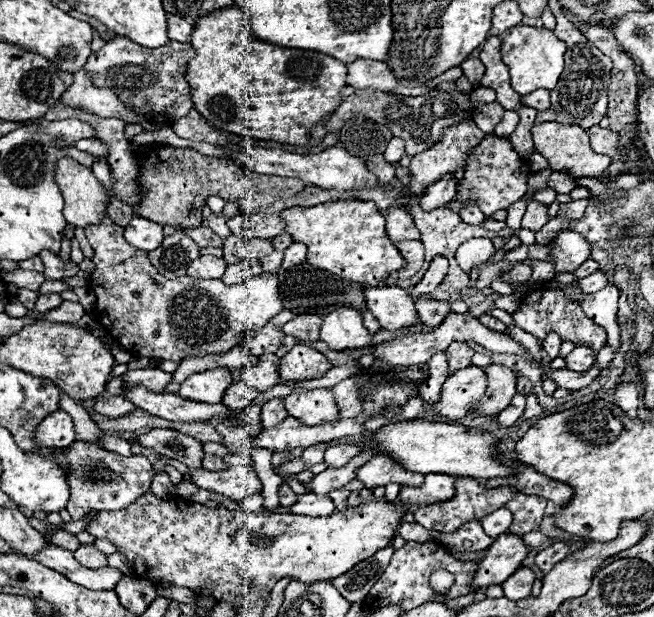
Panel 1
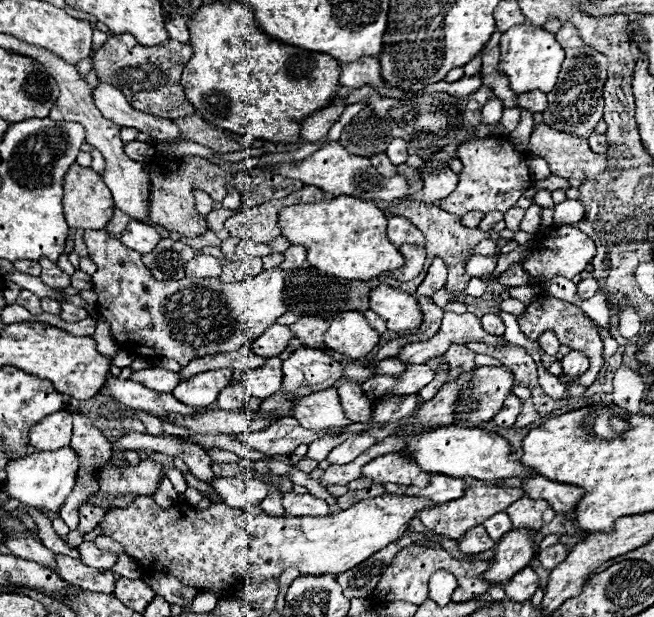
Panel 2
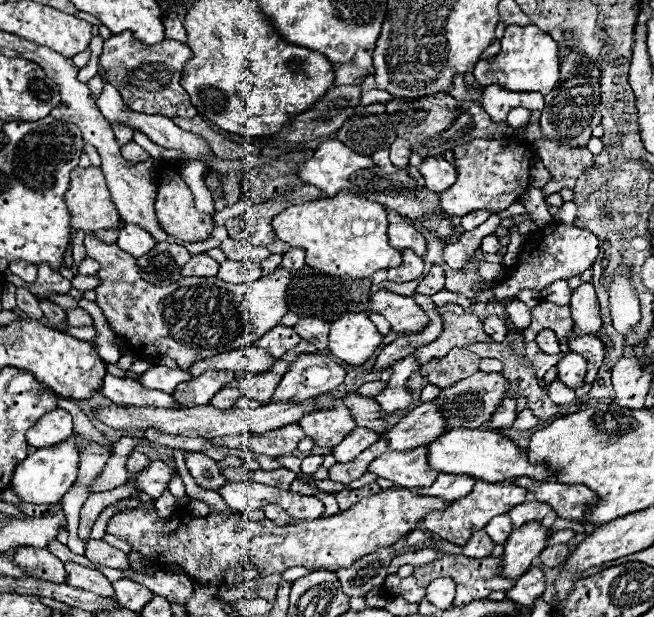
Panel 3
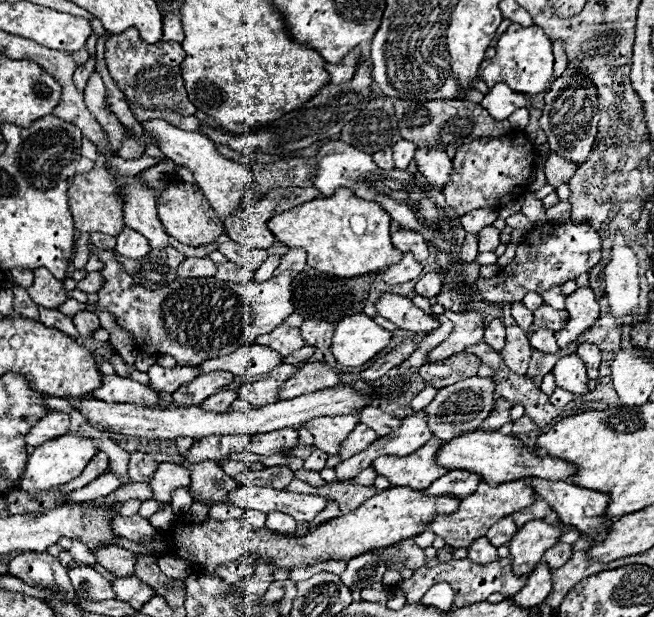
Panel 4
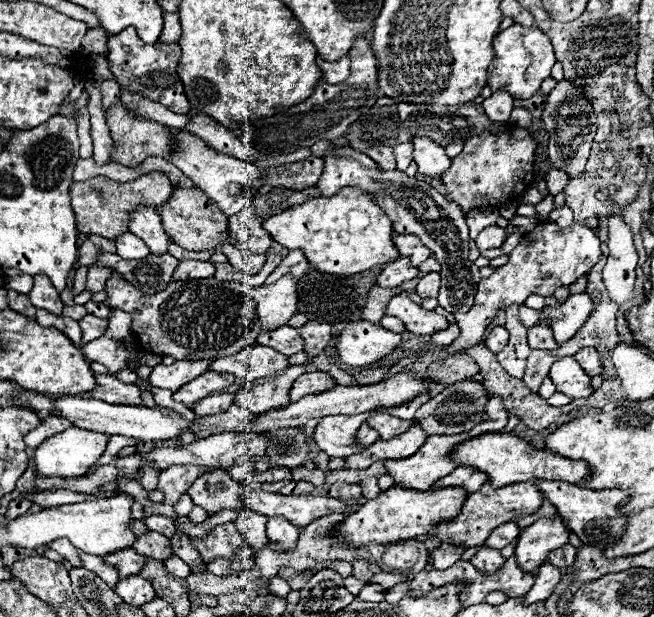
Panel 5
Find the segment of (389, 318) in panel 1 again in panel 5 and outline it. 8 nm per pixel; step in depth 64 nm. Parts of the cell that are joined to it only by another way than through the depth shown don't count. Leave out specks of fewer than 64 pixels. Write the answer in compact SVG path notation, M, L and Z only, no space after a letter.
M406 294L392 296L388 300L384 312L388 316L400 318L404 322L406 330L412 332L412 334L434 334L434 332L446 330L450 326L446 316L430 312L430 310L424 310L422 306L414 304Z

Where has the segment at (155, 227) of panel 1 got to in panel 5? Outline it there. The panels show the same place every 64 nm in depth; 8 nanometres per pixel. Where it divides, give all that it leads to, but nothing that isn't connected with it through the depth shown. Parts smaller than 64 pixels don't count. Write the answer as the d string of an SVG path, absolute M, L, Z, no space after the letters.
M130 232L122 234L120 238L116 238L116 246L118 246L116 254L122 256L124 260L142 260L142 258L146 258L150 254L148 246L140 238L130 234Z

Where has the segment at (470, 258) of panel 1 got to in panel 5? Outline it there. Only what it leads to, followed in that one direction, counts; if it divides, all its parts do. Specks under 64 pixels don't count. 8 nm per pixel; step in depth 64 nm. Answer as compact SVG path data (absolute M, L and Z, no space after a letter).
M488 226L480 232L480 236L476 238L476 244L478 244L478 250L484 252L484 250L490 250L490 248L500 248L506 238L508 238L508 234L506 234L504 228Z

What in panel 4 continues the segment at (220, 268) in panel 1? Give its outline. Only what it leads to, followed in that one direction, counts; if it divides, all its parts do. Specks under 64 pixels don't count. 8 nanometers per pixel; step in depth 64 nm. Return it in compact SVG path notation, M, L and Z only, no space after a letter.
M186 258L178 270L178 278L204 278L216 274L216 264L208 258Z

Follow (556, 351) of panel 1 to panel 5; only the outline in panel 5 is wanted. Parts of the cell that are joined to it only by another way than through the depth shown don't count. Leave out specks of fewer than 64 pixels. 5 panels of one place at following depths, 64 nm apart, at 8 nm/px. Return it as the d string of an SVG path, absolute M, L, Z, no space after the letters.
M532 326L528 328L528 342L534 350L554 350L558 342L552 336L550 326Z

